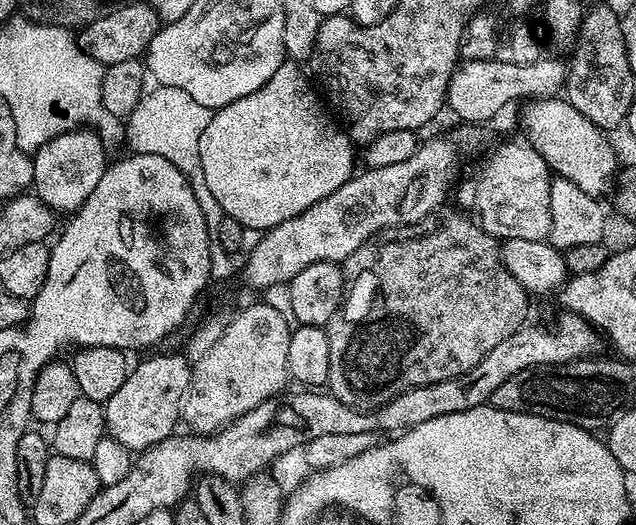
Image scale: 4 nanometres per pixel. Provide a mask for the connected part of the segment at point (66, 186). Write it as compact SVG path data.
M77 128L62 132L62 136L54 136L54 140L35 150L31 159L31 189L51 210L64 216L79 210L80 205L90 196L90 192L98 188L98 180L102 180L104 168L110 162L110 158L104 155L103 142L92 128Z

